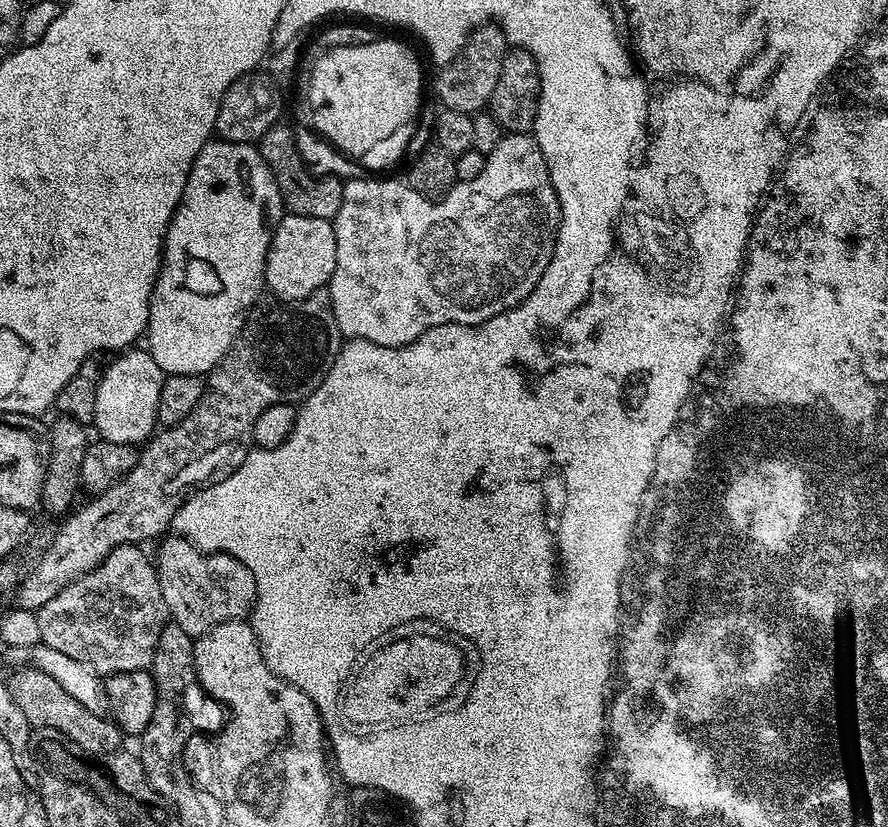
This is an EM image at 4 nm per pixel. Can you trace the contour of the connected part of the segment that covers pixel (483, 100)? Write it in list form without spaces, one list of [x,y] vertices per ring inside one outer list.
[[[491,22],[481,24],[469,36],[468,41],[464,44],[464,49],[450,63],[443,65],[435,73],[440,104],[444,108],[469,114],[476,114],[487,109],[494,94],[495,86],[498,85],[503,58],[507,55],[509,49],[510,45],[501,28],[496,27]]]

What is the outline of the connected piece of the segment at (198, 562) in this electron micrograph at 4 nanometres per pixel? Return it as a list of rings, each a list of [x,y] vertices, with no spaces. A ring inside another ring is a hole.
[[[172,534],[168,538],[154,563],[171,623],[182,626],[186,634],[195,638],[227,620],[239,620],[251,613],[256,583],[247,566],[227,552],[201,552],[183,536]]]

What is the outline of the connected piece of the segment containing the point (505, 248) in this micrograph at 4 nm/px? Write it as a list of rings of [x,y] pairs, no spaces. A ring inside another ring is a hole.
[[[523,131],[501,135],[498,146],[487,153],[488,161],[473,180],[459,181],[444,196],[436,199],[418,194],[403,179],[400,180],[344,180],[344,197],[332,225],[336,239],[336,265],[334,274],[326,285],[334,306],[334,318],[340,327],[340,335],[353,340],[369,340],[378,346],[401,348],[414,342],[426,330],[443,324],[480,324],[483,320],[509,312],[518,306],[538,286],[546,266],[550,266],[552,251],[556,245],[556,230],[560,227],[560,203],[548,173],[542,150],[536,144],[536,137]]]

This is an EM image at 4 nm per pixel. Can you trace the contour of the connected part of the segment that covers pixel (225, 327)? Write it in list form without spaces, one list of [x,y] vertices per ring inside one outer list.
[[[213,138],[198,154],[198,158],[192,163],[192,169],[188,171],[186,186],[182,198],[178,202],[172,221],[168,227],[168,233],[164,239],[164,254],[160,257],[160,273],[156,275],[156,285],[152,287],[152,301],[148,303],[148,327],[146,329],[146,350],[162,366],[162,370],[169,376],[178,374],[190,374],[203,377],[211,373],[212,369],[223,360],[224,356],[232,348],[232,344],[240,335],[240,329],[246,323],[246,317],[252,311],[252,304],[265,291],[264,271],[266,270],[266,258],[268,247],[272,241],[272,232],[280,222],[280,217],[285,215],[284,199],[280,197],[280,188],[276,185],[274,174],[270,166],[262,158],[259,147],[256,144],[239,144],[229,140]]]

